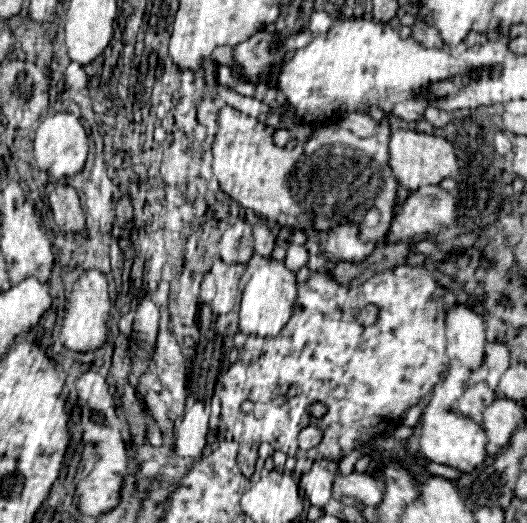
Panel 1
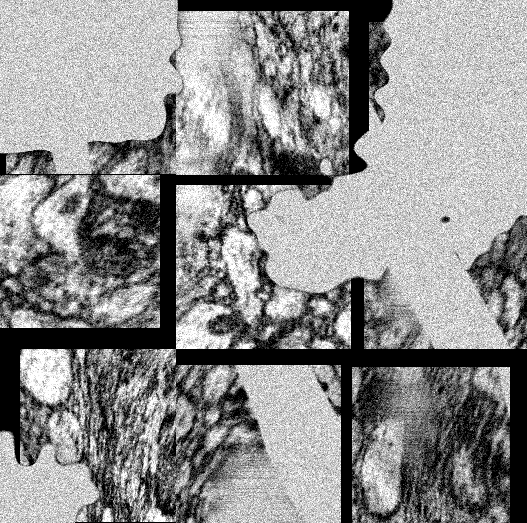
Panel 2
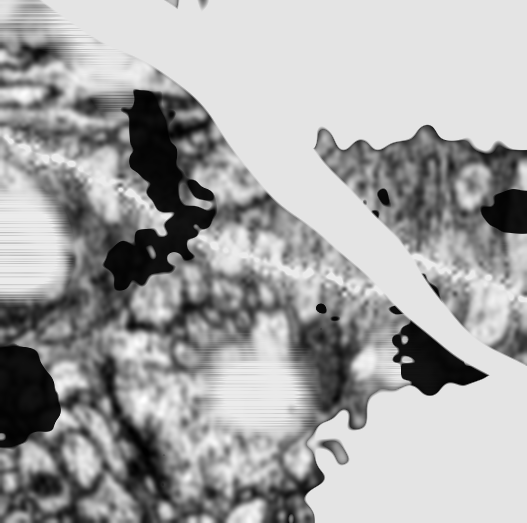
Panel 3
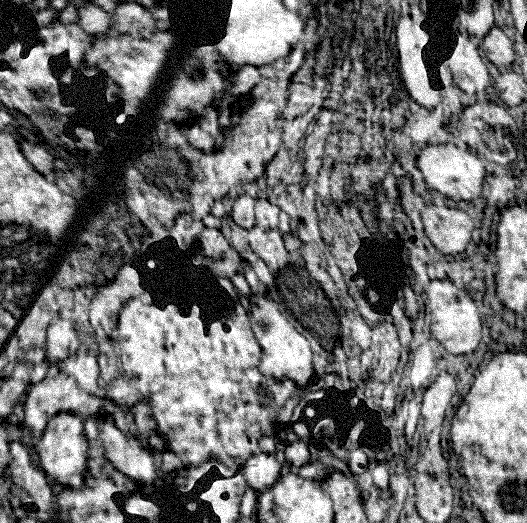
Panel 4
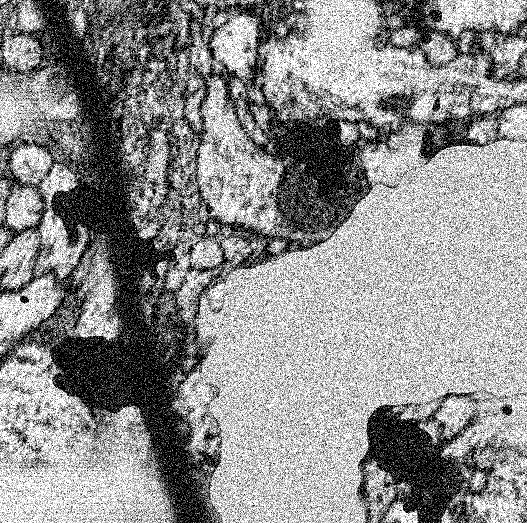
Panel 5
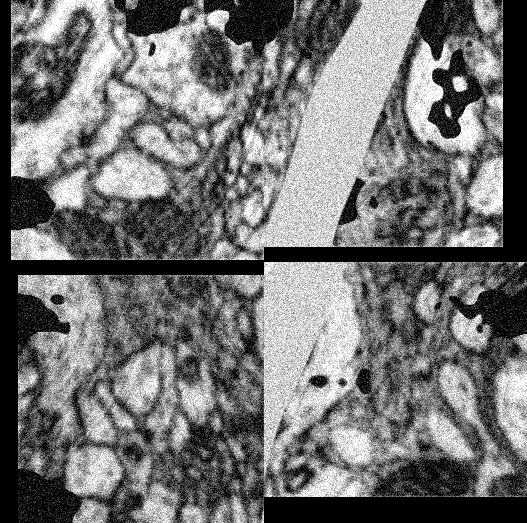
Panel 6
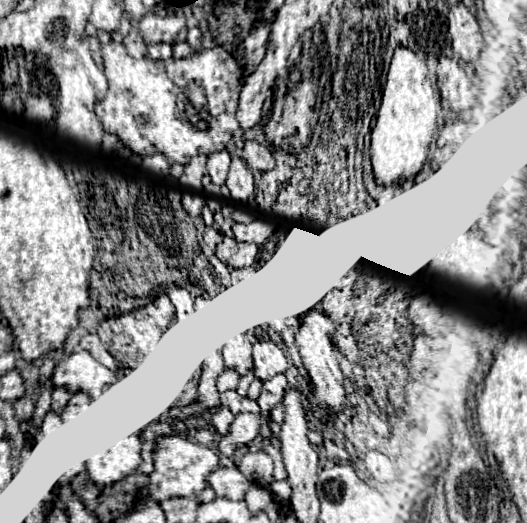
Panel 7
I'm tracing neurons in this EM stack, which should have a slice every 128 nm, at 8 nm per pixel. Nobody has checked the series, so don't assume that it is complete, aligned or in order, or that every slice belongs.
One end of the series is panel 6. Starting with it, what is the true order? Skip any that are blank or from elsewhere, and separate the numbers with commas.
6, 7, 2, 4, 3, 5, 1

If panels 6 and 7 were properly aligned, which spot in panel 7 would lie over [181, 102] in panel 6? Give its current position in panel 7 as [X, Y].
[160, 140]

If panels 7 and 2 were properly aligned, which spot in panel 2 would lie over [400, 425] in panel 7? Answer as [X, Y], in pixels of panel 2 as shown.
[299, 102]

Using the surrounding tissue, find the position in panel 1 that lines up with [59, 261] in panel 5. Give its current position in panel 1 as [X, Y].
[31, 278]

